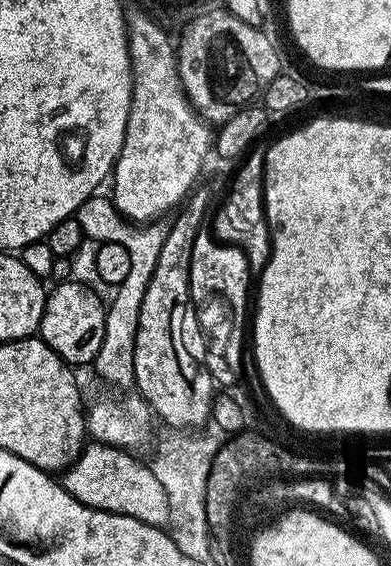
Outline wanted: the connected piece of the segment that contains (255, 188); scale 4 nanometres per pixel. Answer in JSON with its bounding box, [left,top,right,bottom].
[211,145,273,273]

